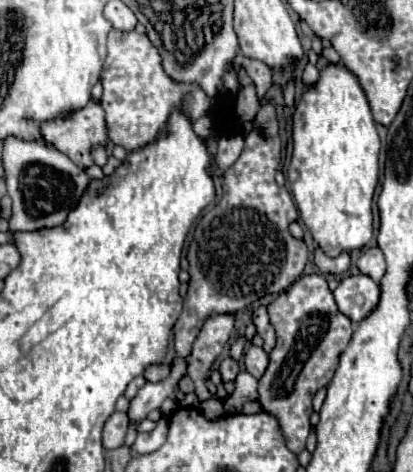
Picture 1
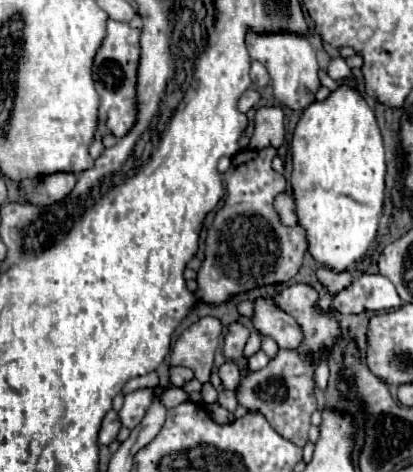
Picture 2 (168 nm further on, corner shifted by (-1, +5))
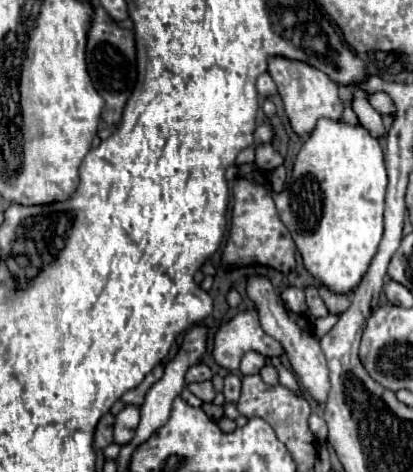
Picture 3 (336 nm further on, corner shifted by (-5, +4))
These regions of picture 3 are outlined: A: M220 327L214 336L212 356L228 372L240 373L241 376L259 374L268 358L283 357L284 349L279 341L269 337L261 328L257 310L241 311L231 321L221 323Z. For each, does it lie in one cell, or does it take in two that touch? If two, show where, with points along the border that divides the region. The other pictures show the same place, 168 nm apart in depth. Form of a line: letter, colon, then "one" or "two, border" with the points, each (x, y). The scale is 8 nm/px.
A: two, border (267, 358), (256, 350), (249, 350), (240, 359), (239, 372)

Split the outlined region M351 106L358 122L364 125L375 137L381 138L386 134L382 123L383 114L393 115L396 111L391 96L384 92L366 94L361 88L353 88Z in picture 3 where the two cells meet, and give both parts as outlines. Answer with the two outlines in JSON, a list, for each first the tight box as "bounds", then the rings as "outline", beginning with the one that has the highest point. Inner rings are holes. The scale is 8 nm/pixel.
[{"bounds":[351,88,386,138],"outline":[[[353,88],[351,106],[358,122],[364,125],[375,137],[381,138],[386,134],[384,124],[382,123],[382,114],[379,114],[371,102],[368,102],[368,94],[361,88]]]},{"bounds":[368,92,396,114],"outline":[[[375,92],[374,94],[368,94],[368,102],[371,102],[371,106],[377,110],[379,114],[391,114],[396,111],[395,105],[391,96],[384,92]]]}]

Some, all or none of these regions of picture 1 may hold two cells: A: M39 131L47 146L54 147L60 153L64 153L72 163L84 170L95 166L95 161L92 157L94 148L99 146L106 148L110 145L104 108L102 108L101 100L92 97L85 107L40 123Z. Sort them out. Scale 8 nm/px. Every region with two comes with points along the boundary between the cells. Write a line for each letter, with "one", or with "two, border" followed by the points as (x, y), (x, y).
A: one

